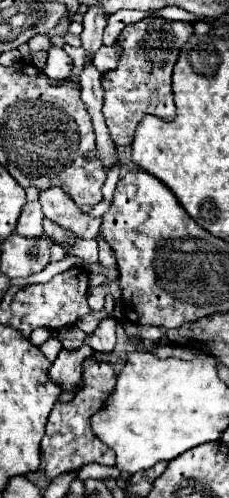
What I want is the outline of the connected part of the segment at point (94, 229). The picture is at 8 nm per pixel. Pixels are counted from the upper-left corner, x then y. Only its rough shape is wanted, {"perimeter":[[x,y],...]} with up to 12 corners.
{"perimeter":[[61,188],[39,190],[49,218],[75,236],[95,238],[101,218],[83,214]]}

